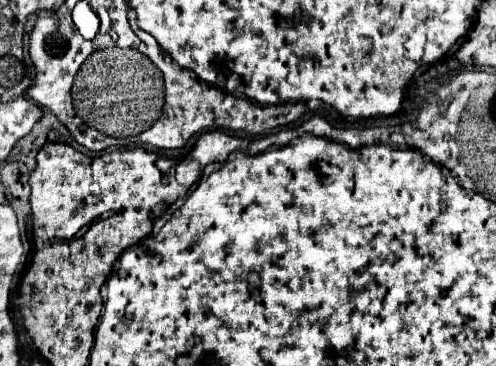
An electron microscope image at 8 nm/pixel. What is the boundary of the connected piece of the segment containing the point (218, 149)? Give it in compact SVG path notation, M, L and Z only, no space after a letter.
M205 131L199 135L197 145L187 155L187 159L199 161L201 167L211 163L223 163L233 151L239 151L245 147L245 141L239 137L231 137L221 131Z

